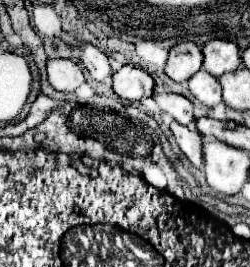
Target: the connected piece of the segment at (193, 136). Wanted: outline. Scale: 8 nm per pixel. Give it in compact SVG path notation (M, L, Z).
M171 122L169 124L171 134L175 136L177 146L181 148L181 152L187 156L187 160L195 166L201 168L203 166L203 154L201 154L201 134L195 128L183 126L179 122Z

